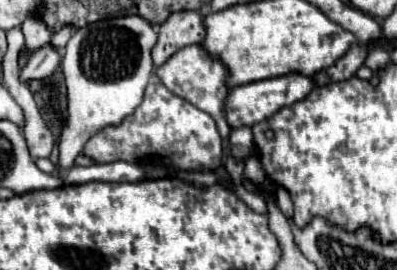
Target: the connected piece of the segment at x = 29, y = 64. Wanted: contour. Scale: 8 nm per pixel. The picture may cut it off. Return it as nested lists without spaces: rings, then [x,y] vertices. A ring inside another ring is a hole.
[[[44,45],[38,51],[34,51],[26,61],[26,65],[20,69],[20,81],[28,83],[30,79],[44,79],[52,75],[58,65],[60,65],[60,53],[50,45]]]

